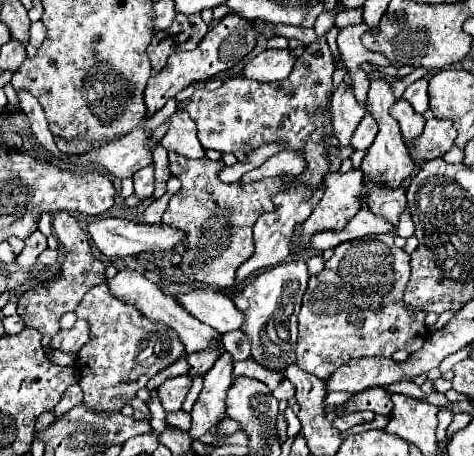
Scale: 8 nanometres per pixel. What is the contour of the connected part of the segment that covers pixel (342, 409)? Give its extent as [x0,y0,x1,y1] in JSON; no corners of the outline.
[334,388,392,416]

